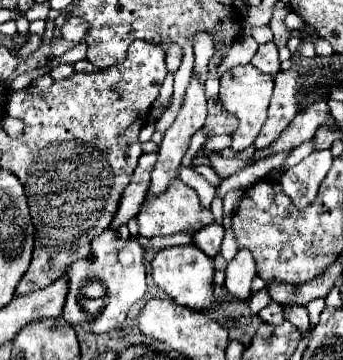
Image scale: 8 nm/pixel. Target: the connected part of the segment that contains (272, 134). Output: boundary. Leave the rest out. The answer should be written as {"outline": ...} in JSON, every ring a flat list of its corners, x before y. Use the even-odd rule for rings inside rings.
{"outline":[[297,69,279,71,275,75,275,91,269,105,269,117,259,137,255,139,255,149,269,147,279,137,279,133,293,121,299,111,297,87,301,85,301,81,303,77,297,73]]}

